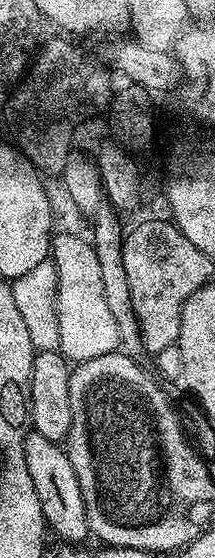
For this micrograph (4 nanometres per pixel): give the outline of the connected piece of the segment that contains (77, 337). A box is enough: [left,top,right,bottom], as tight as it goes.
[51,232,120,365]

